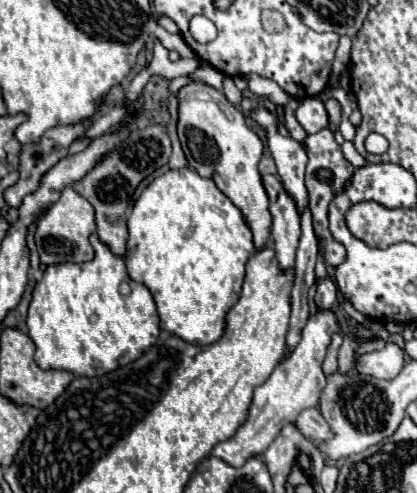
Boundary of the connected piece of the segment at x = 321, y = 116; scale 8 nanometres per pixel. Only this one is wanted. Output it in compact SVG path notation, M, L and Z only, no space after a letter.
M306 98L296 110L296 118L308 134L316 134L328 126L328 112L316 98Z

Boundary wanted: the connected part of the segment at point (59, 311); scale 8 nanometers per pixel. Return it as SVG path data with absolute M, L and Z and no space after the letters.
M92 236L90 242L96 252L94 260L84 264L48 266L42 280L34 288L26 324L28 336L36 344L34 360L42 370L68 370L84 378L108 374L140 358L140 354L144 354L144 350L148 350L148 346L152 346L160 334L160 320L150 290L144 284L128 278L124 260L114 256L110 248L98 240L98 236Z

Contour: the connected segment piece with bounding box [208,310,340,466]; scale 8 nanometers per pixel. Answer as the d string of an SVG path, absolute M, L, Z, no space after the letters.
M318 310L314 316L310 316L310 320L306 322L306 326L302 330L302 340L296 346L296 350L274 368L274 372L262 386L258 386L254 390L254 400L252 400L246 424L242 424L238 428L234 438L216 444L208 456L216 456L216 458L224 460L224 462L228 462L228 466L242 466L248 458L262 456L264 450L270 446L270 442L280 434L280 430L286 424L294 422L296 416L304 408L318 406L320 392L326 386L322 362L326 358L326 348L330 344L330 338L338 330L340 330L340 326L338 326L338 320L332 310Z

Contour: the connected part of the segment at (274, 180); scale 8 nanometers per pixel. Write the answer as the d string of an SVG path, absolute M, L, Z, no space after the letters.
M264 174L264 176L262 176L262 182L264 182L264 188L266 188L266 192L268 192L268 198L270 198L270 202L274 202L274 200L278 198L278 192L282 190L282 184L280 184L278 176Z

